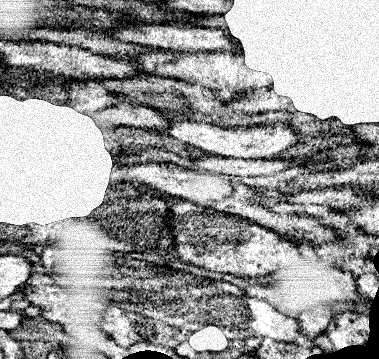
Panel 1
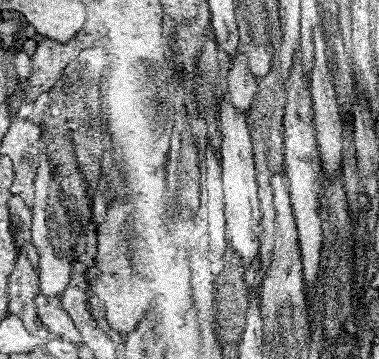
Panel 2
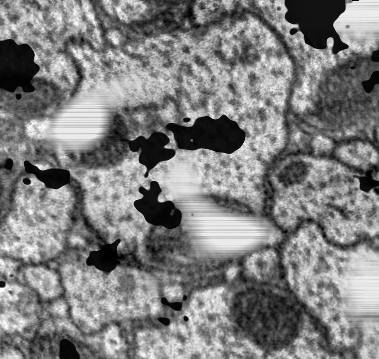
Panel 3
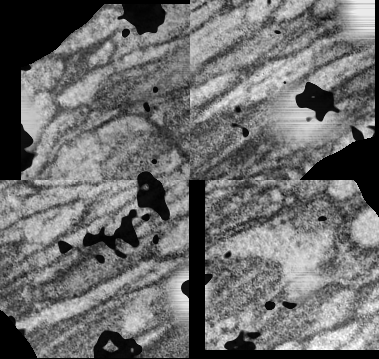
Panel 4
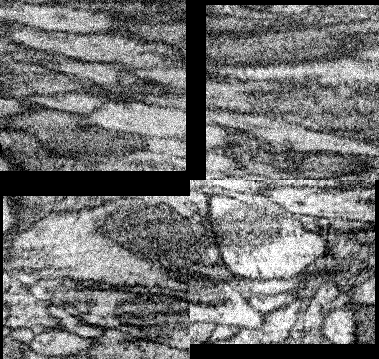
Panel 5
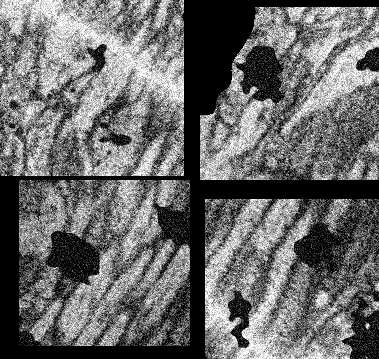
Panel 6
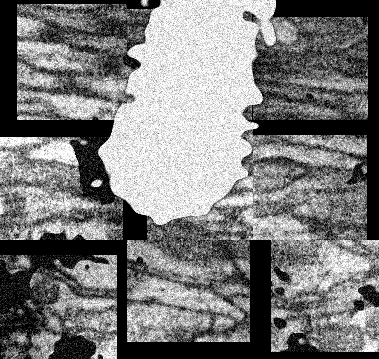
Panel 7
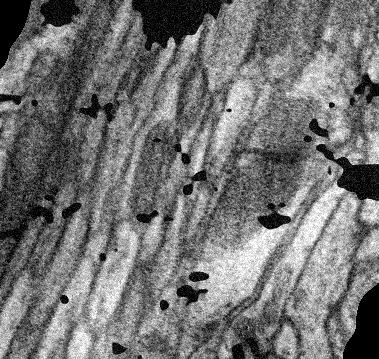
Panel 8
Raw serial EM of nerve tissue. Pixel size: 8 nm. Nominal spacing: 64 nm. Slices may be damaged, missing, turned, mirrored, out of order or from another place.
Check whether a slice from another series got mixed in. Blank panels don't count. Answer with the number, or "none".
3

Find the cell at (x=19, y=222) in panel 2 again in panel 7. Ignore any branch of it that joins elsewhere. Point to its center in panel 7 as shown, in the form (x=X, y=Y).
(x=222, y=323)

